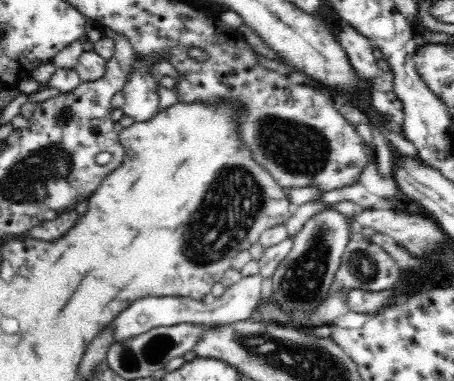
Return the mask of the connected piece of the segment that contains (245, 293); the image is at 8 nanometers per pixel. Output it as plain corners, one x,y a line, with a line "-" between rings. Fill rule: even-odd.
259,274
242,277
238,283
227,287
222,296
209,298
208,300
195,300
189,297
143,297
135,300
125,310
121,310
119,316
115,316
108,325
113,329
115,341
143,334
158,326
175,326
175,324
204,324
204,326
218,326
235,321
251,318
257,300
261,298
261,286
263,277

